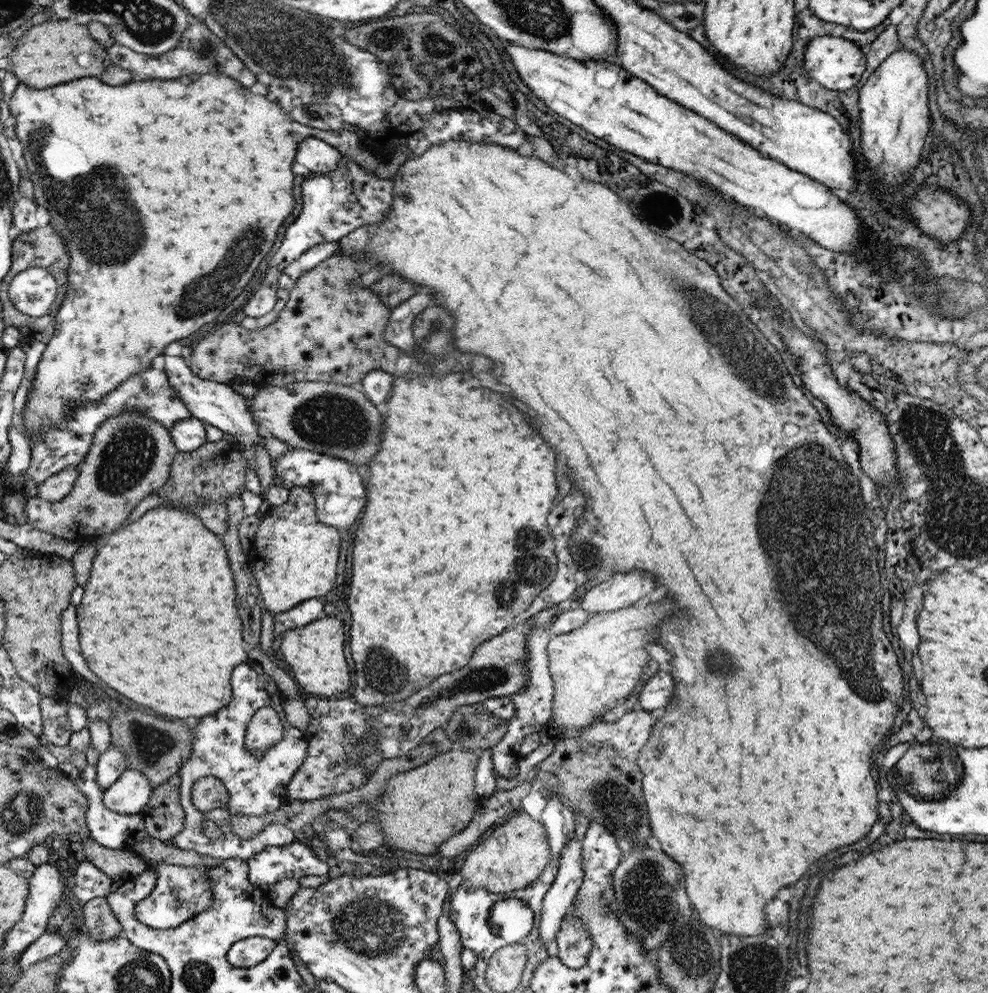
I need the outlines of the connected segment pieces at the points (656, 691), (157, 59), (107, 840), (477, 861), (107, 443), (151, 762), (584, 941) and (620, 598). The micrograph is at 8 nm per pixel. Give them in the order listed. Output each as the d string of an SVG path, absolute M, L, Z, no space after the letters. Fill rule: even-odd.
M656 672L646 682L638 696L636 708L652 711L664 708L674 694L674 678L668 672Z
M192 17L188 28L183 32L181 41L175 48L155 56L155 54L142 54L128 48L120 48L118 43L107 48L111 64L121 66L134 74L147 74L151 78L180 78L184 74L210 74L222 72L230 78L240 80L242 86L254 86L257 82L256 75L248 70L247 65L235 54L219 35L203 22L202 18Z
M88 763L85 769L76 773L71 778L76 783L76 787L86 796L87 802L90 804L87 811L87 825L91 832L91 838L99 845L112 850L135 851L135 846L141 843L142 838L149 836L145 829L144 821L142 821L139 814L132 814L130 816L126 814L126 816L122 816L122 814L116 814L116 812L108 810L104 806L102 788L98 786L96 776L97 768L95 765Z
M521 808L517 812L518 814L493 827L487 833L483 846L472 849L459 870L463 883L491 893L510 893L540 878L551 859L548 833L542 822L533 820Z
M124 411L99 426L94 444L80 464L75 485L62 500L50 502L38 494L28 496L27 523L69 541L111 534L144 497L170 480L171 464L178 453L169 429L140 411Z
M117 711L109 722L111 744L125 752L128 768L139 770L144 774L144 778L148 778L152 791L178 774L183 763L190 758L193 727L193 721L185 719L166 721L142 712Z
M566 914L560 922L556 942L559 950L557 956L560 957L565 969L579 969L587 963L593 947L593 938L582 926L582 922L576 920L574 914Z
M632 570L626 574L614 574L600 586L594 586L590 590L587 588L578 595L582 601L581 607L593 616L633 605L636 598L640 600L652 594L652 588L656 586L658 582L652 574Z

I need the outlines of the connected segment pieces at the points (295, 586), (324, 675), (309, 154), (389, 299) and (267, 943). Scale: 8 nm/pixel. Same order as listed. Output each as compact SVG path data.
M295 486L289 490L288 500L268 511L256 531L248 561L254 570L254 578L264 598L266 610L283 613L294 609L311 598L324 598L336 580L336 562L340 556L340 534L337 527L320 522L315 507L315 495L308 487Z
M334 616L313 620L307 625L287 630L278 641L281 642L280 652L284 660L294 672L296 684L307 693L323 698L339 698L342 692L350 690L350 670L344 656L346 632L340 620Z
M306 137L300 143L300 158L296 158L309 172L326 174L339 167L341 154L334 146L323 142L317 137Z
M390 273L384 274L372 284L372 290L383 300L384 306L390 310L396 308L419 292L420 286L410 282L406 277Z
M246 937L231 946L227 958L234 967L250 967L266 960L278 946L275 939L266 937Z

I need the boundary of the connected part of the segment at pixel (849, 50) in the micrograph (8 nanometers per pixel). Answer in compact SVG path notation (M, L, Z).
M815 34L805 42L804 68L812 79L819 82L828 90L848 90L852 88L862 76L867 67L867 56L854 42L844 37Z

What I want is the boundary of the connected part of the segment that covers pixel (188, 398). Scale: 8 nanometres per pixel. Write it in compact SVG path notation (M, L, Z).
M165 355L166 364L164 371L167 372L171 381L171 387L180 395L184 404L191 411L191 416L196 417L204 423L211 424L224 433L234 435L235 442L241 448L251 448L251 446L261 446L262 438L258 434L261 430L259 422L256 422L255 415L251 411L251 402L248 397L234 390L230 384L214 382L212 380L200 378L191 371L185 359L181 356Z

